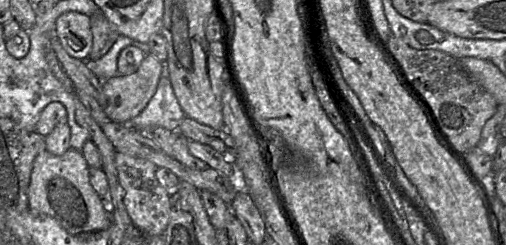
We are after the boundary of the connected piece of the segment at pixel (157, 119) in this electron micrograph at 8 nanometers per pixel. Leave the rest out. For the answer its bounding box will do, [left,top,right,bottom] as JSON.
[130,76,186,132]

